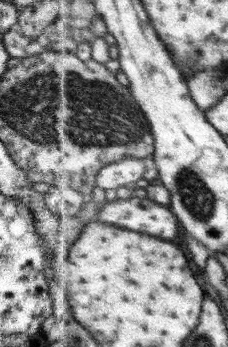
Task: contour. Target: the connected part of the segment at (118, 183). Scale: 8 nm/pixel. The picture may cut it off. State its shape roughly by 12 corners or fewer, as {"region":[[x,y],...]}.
{"region":[[143,157],[124,158],[102,168],[96,184],[104,190],[142,180]]}

